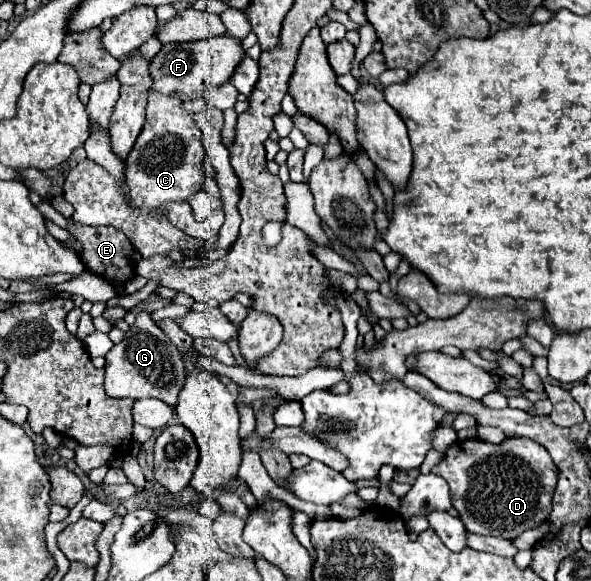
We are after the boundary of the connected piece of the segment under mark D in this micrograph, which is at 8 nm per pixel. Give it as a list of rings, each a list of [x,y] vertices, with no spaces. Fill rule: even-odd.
[[[506,438],[500,444],[490,444],[484,440],[458,440],[454,442],[440,464],[432,468],[432,474],[442,476],[450,484],[452,504],[458,510],[458,518],[472,534],[502,536],[514,540],[524,530],[536,528],[552,512],[552,498],[558,482],[558,466],[552,456],[530,438]]]

